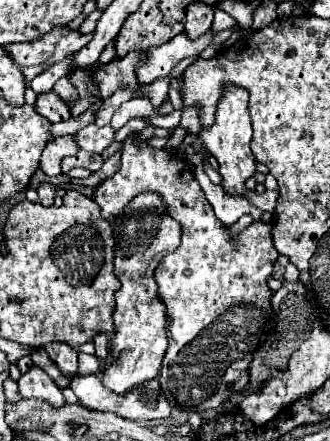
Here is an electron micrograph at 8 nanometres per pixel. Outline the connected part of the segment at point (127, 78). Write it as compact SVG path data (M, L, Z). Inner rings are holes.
M129 52L125 58L113 58L109 64L87 66L85 70L93 74L93 80L99 88L101 98L111 96L115 90L131 90L137 98L145 96L145 88L137 82L137 66L145 62L143 54Z

